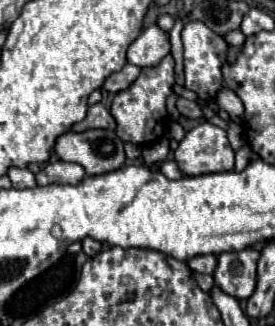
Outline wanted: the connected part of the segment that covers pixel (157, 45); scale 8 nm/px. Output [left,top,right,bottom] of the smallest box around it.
[127,25,169,67]

